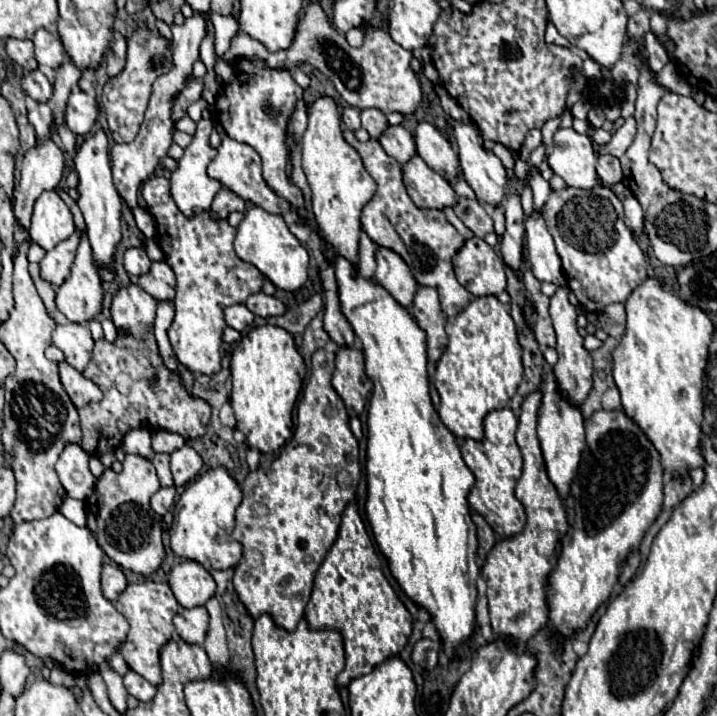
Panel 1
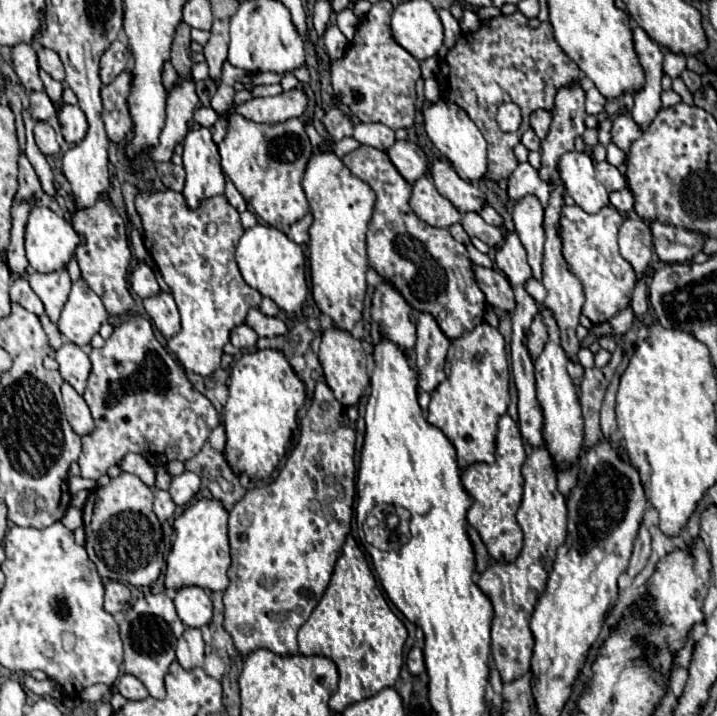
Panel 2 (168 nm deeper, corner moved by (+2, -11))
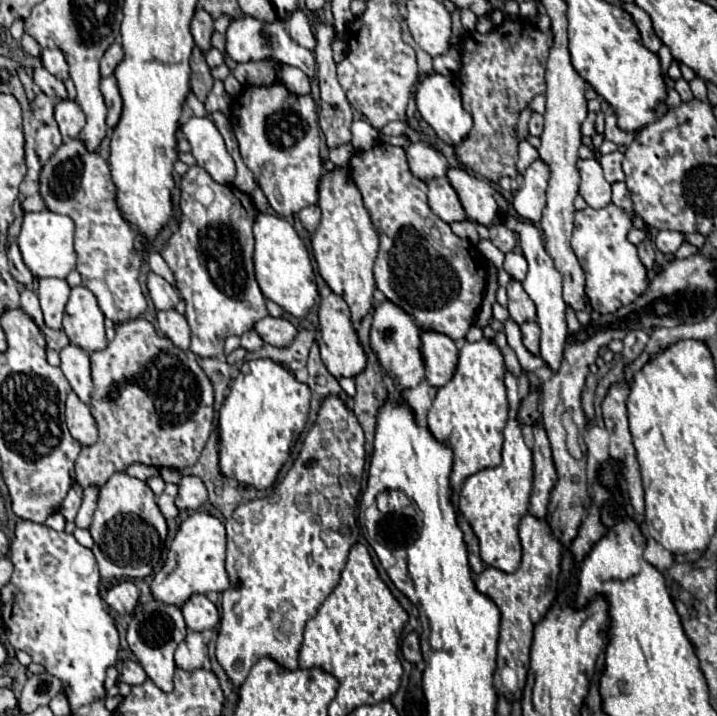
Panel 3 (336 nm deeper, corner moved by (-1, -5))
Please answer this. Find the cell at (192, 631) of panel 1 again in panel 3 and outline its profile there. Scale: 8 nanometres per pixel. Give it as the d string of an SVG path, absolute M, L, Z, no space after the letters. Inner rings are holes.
M188 630L188 636L184 642L178 644L174 654L176 666L182 670L198 670L202 668L206 660L206 644L202 642L202 634Z

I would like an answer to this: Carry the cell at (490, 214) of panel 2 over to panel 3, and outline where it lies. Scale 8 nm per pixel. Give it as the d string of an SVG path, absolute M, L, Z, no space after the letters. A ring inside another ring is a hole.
M507 212L504 213L503 223L520 238L520 248L524 258L528 260L528 274L526 280L522 282L524 290L528 292L528 296L532 298L532 302L536 304L536 314L538 314L538 324L542 328L542 336L540 336L540 354L546 360L550 370L558 370L558 362L562 360L562 346L566 342L566 320L564 320L564 310L566 304L562 300L562 276L554 266L554 260L550 258L550 254L544 248L544 232L540 226L536 226L534 222L528 220L516 220Z

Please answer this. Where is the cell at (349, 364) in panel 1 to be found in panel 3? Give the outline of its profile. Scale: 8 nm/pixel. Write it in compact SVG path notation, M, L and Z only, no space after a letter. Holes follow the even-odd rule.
M330 292L328 296L324 296L320 300L320 314L318 314L318 320L320 320L320 354L322 354L322 360L328 368L330 374L334 374L336 378L342 378L342 376L348 376L352 378L354 374L362 372L362 366L366 366L366 354L362 350L362 344L356 336L356 330L352 328L352 322L350 322L350 310L348 310L348 304L334 292Z

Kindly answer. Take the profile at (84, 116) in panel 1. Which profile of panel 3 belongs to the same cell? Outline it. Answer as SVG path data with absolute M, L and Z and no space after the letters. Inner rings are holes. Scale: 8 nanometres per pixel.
M60 100L56 104L56 122L58 122L60 134L64 138L76 138L76 136L80 136L84 124L86 124L86 116L82 114L82 110L78 108L76 102Z

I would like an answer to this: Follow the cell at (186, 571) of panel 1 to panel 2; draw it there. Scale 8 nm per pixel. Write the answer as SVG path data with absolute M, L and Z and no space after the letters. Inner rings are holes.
M183 586L175 592L175 608L185 626L201 628L211 622L213 602L209 594L199 586Z

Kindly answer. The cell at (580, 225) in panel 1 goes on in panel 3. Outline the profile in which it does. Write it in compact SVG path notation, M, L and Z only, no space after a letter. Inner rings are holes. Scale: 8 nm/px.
M608 204L600 210L584 208L576 212L572 250L586 276L586 298L592 310L600 314L612 314L614 310L628 306L638 298L648 286L648 272L638 258L636 246L628 242L628 232L632 230L632 220L626 210Z

